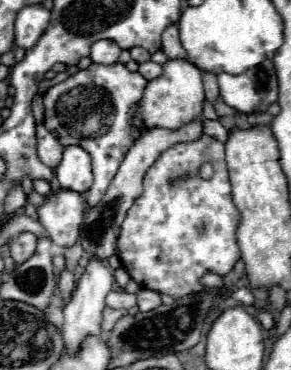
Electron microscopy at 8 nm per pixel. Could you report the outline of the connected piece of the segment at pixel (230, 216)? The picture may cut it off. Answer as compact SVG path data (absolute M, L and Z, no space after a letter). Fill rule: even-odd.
M202 135L194 143L178 143L166 149L158 161L148 169L144 177L144 191L130 207L122 231L118 235L118 257L122 265L128 269L130 277L144 289L152 289L156 293L166 293L174 299L182 299L194 293L202 293L202 275L212 271L218 275L226 275L232 271L236 261L240 259L238 243L236 243L236 227L240 221L240 213L232 201L228 169L224 161L224 145L214 137ZM210 163L214 167L214 175L210 179L202 179L198 175L200 167Z

